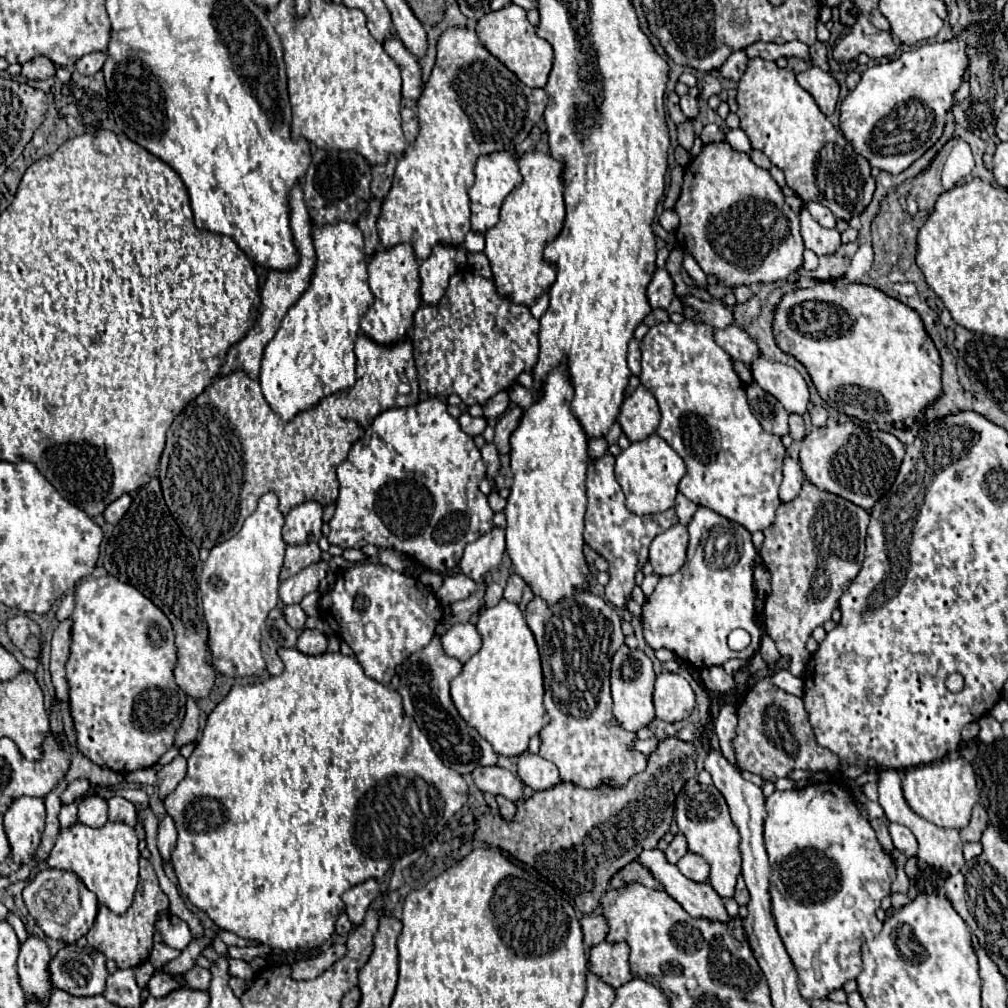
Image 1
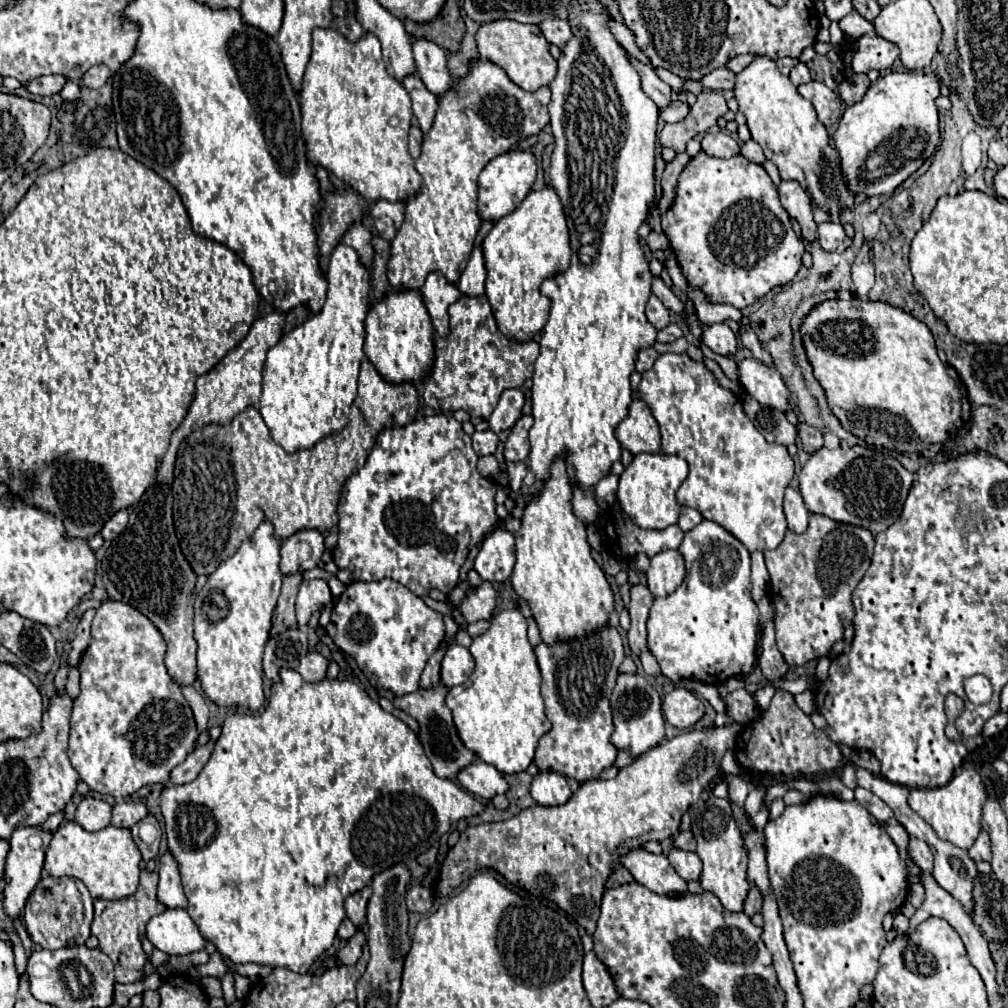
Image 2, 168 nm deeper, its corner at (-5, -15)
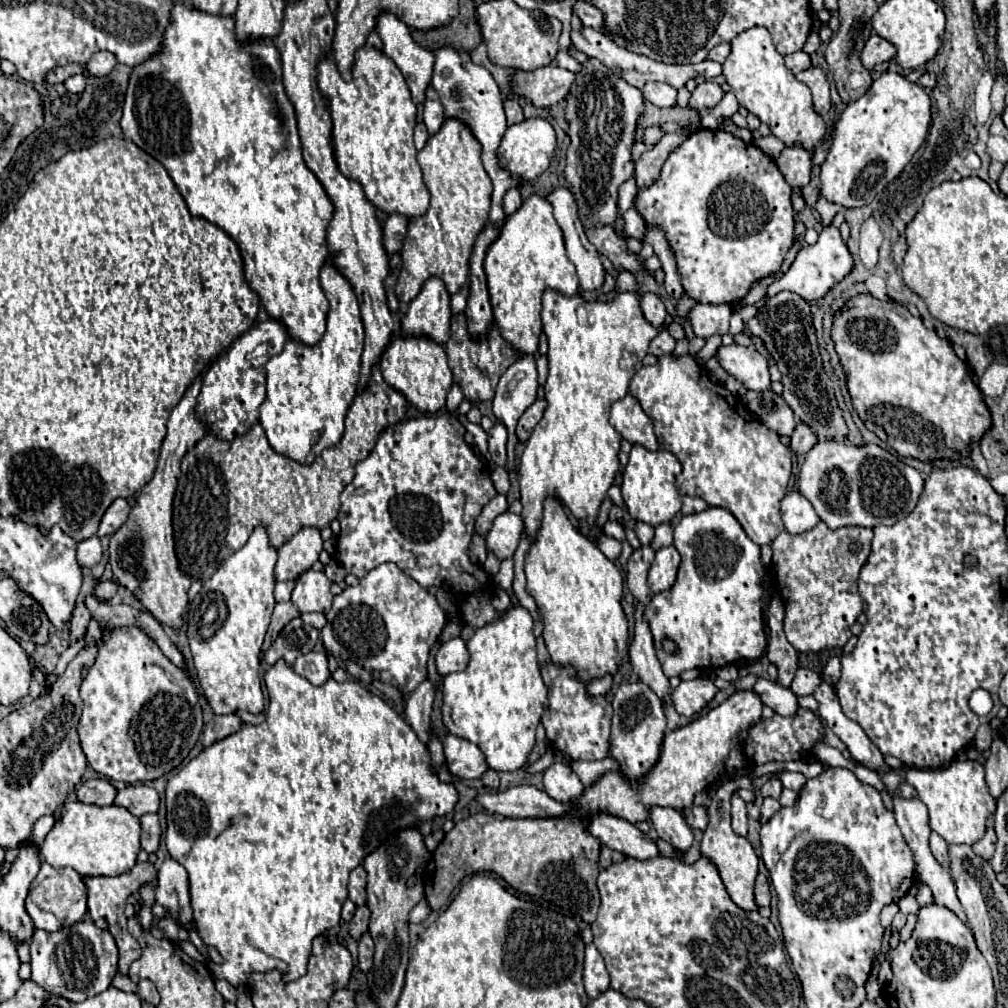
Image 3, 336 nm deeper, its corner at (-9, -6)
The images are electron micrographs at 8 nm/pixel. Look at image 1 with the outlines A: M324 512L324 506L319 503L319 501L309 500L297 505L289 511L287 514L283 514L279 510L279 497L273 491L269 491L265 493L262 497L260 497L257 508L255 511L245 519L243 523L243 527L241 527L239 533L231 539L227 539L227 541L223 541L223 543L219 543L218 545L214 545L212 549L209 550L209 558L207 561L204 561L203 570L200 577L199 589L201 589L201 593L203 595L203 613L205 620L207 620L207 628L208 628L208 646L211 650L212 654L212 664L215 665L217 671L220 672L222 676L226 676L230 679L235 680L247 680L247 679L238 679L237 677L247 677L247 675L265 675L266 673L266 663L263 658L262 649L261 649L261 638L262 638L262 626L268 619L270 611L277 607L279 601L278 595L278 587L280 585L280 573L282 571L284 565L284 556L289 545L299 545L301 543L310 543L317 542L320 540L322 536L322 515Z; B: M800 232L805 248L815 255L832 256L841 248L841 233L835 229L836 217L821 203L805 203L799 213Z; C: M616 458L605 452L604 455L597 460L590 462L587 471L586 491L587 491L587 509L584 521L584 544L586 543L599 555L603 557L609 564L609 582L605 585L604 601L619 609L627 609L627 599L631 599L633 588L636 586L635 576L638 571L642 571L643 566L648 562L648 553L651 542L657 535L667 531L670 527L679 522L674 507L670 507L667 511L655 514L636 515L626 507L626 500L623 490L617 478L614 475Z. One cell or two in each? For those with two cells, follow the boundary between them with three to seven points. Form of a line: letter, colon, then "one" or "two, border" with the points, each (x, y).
A: two, border (285, 514), (281, 536), (288, 545)
B: two, border (803, 208), (823, 227), (834, 228)
C: one

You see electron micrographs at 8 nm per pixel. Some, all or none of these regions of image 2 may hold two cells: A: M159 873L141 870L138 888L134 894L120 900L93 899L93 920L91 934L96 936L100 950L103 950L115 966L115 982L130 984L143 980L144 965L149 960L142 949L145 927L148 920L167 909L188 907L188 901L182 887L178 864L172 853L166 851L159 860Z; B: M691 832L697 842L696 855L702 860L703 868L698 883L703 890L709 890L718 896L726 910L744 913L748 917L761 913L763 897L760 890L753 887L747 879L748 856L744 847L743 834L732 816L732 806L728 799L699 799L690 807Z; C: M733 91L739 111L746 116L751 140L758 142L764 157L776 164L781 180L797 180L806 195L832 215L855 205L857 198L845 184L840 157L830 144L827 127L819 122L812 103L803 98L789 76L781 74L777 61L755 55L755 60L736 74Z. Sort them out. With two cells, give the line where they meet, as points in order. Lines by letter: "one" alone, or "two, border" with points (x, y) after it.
A: two, border (159, 873), (155, 897), (166, 909)
B: two, border (752, 887), (747, 891), (744, 898), (743, 912)
C: one

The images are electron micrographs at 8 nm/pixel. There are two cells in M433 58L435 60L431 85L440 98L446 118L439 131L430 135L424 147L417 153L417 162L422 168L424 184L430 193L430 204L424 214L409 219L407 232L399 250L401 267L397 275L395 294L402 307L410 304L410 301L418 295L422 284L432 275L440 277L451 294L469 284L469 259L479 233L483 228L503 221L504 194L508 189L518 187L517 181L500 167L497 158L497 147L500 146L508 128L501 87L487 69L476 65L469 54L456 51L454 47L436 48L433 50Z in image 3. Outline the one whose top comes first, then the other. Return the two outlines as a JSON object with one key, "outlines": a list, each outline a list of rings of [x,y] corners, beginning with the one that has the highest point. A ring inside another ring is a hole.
{"outlines":[[[[446,46],[433,50],[433,58],[435,60],[431,85],[440,98],[446,118],[454,117],[463,123],[467,123],[482,147],[482,162],[493,186],[490,216],[486,220],[485,227],[500,224],[505,217],[502,208],[504,194],[508,189],[518,187],[517,181],[503,167],[500,167],[497,158],[497,147],[500,146],[503,135],[508,128],[502,102],[504,94],[489,71],[480,65],[476,65],[470,59],[469,54],[456,51],[454,47]]],[[[454,117],[445,118],[439,131],[430,135],[424,147],[417,153],[417,162],[422,168],[424,184],[430,193],[430,204],[424,214],[409,219],[407,232],[399,250],[401,267],[397,275],[395,294],[402,307],[410,304],[410,301],[418,295],[422,284],[432,275],[440,277],[451,294],[469,284],[469,259],[474,243],[490,216],[493,193],[492,181],[484,168],[481,155],[482,147],[468,124]]]]}

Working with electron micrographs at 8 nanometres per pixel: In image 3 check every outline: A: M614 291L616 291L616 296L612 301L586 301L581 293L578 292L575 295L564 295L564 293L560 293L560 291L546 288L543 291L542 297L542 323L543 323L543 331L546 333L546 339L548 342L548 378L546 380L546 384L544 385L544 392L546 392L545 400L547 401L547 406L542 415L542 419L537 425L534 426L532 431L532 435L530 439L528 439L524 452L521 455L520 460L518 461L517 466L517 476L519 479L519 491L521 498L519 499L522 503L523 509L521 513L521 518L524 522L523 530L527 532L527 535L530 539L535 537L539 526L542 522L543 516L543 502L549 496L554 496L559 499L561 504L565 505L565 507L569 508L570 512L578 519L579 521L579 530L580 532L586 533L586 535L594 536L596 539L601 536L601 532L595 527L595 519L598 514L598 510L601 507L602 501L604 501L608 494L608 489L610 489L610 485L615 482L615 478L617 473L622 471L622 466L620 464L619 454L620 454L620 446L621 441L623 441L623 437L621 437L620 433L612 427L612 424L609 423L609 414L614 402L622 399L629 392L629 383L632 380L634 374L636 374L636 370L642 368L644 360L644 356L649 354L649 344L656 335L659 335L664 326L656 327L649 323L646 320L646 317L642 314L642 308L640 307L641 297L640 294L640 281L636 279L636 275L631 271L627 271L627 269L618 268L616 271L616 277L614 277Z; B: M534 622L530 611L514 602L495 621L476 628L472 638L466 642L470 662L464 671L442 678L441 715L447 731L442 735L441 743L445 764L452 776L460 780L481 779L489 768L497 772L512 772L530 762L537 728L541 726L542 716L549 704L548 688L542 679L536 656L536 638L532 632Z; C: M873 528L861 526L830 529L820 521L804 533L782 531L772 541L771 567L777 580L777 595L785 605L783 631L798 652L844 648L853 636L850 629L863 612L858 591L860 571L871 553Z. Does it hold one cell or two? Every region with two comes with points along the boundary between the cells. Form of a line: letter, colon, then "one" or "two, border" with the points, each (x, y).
A: one
B: two, border (446, 731), (473, 742), (482, 751), (486, 764), (489, 767)
C: one

